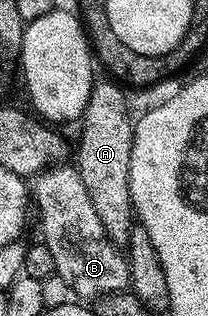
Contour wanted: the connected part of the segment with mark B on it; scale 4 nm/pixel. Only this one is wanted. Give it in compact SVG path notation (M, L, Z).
M61 163L37 173L30 185L30 195L35 208L36 205L40 208L40 233L44 236L41 237L42 244L50 247L54 255L55 276L61 277L77 298L99 299L107 293L122 293L129 288L127 256L121 246L115 245L106 235L106 229L98 219L98 211L94 211L94 203L90 203L90 191L86 191L86 183L82 183L82 175L77 169L71 164Z

